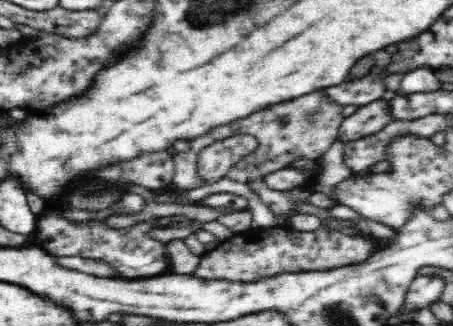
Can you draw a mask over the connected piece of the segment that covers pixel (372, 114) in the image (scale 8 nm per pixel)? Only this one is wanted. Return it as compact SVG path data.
M380 98L359 106L352 115L344 118L338 138L345 144L346 141L354 141L384 129L393 120L389 101Z

